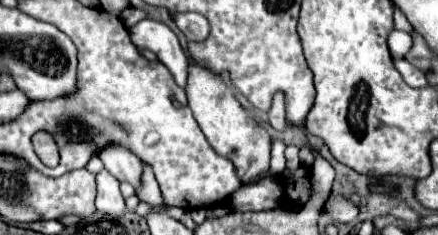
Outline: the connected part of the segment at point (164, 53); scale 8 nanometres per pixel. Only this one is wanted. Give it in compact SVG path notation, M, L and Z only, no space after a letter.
M143 19L137 25L129 27L129 35L137 49L149 49L159 57L159 61L171 71L179 87L183 89L187 87L187 77L189 77L187 55L179 45L177 35L165 23Z

